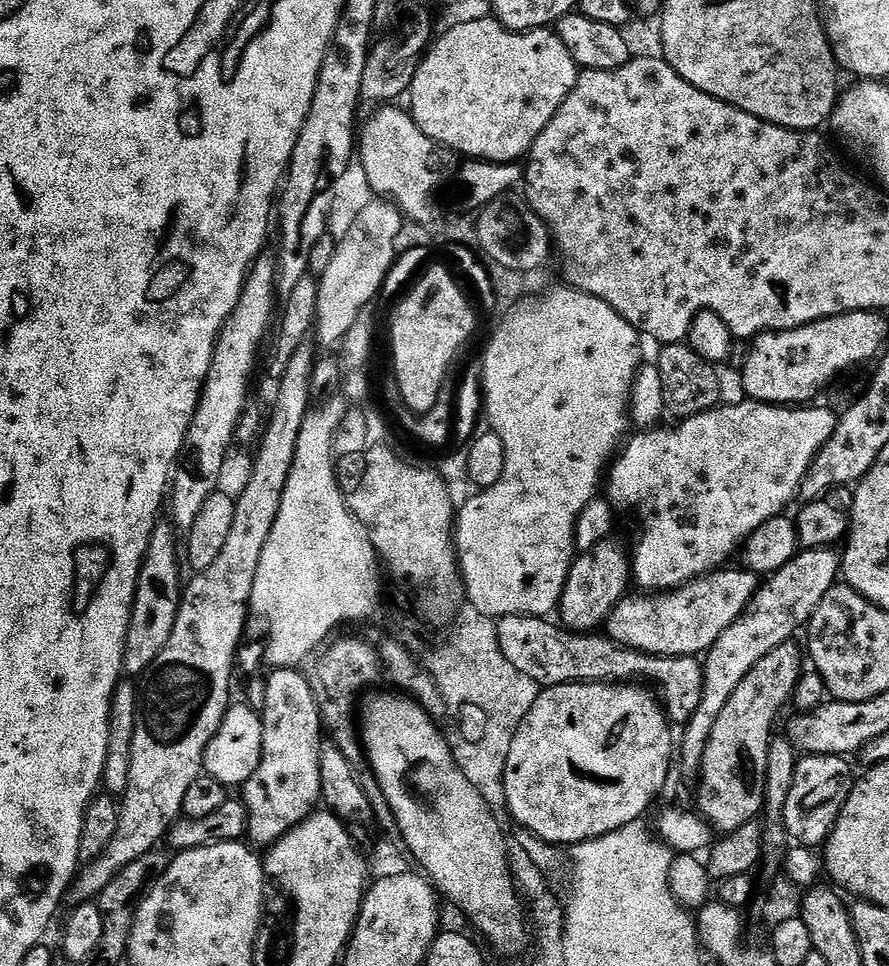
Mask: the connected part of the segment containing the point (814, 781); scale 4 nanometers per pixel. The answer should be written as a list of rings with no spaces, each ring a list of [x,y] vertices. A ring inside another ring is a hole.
[[[805,755],[797,759],[794,770],[794,786],[790,786],[790,794],[786,798],[786,806],[782,813],[784,828],[788,831],[788,836],[797,845],[819,849],[827,841],[828,836],[834,830],[838,822],[838,814],[842,814],[842,806],[846,806],[846,798],[852,792],[854,775],[849,761],[843,756],[810,756]]]

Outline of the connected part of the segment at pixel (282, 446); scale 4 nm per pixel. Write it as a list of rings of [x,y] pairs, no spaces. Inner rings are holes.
[[[306,351],[296,352],[290,358],[289,365],[282,369],[281,376],[284,377],[281,378],[280,389],[276,392],[276,405],[273,406],[272,413],[266,416],[262,435],[255,445],[256,457],[252,460],[248,481],[245,482],[240,496],[235,497],[234,523],[230,525],[230,534],[226,538],[226,543],[222,545],[222,551],[218,553],[218,558],[214,558],[213,564],[206,566],[204,572],[195,573],[191,577],[193,580],[183,585],[180,612],[176,616],[170,642],[166,642],[162,654],[154,658],[154,662],[144,671],[139,681],[136,725],[130,758],[130,782],[119,801],[118,830],[114,838],[110,838],[110,846],[106,846],[104,853],[79,873],[74,884],[74,892],[76,888],[80,898],[99,897],[102,889],[130,862],[140,858],[142,854],[157,851],[159,844],[156,843],[159,840],[163,841],[172,831],[173,824],[181,819],[182,798],[186,798],[186,790],[190,787],[190,782],[194,782],[202,774],[206,746],[214,738],[225,712],[230,707],[228,679],[232,676],[232,659],[236,656],[236,647],[244,636],[244,623],[247,622],[248,616],[250,617],[250,601],[254,574],[258,574],[258,558],[278,518],[282,494],[286,490],[286,482],[290,478],[290,470],[294,462],[294,450],[298,446],[300,427],[310,411],[308,400],[310,401],[312,396],[314,356]]]

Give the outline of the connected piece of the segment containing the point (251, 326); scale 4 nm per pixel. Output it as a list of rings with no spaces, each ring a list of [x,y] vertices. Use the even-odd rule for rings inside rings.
[[[257,262],[252,265],[244,289],[238,298],[238,306],[224,323],[220,337],[216,339],[214,358],[204,379],[204,389],[194,410],[194,418],[186,430],[184,445],[172,469],[170,481],[170,508],[175,531],[187,534],[194,526],[194,518],[202,511],[206,498],[217,491],[220,475],[224,472],[224,459],[228,456],[228,446],[233,443],[236,423],[244,409],[244,394],[248,388],[248,378],[256,364],[256,351],[268,332],[268,322],[272,318],[272,300],[277,297],[274,268],[271,263]]]

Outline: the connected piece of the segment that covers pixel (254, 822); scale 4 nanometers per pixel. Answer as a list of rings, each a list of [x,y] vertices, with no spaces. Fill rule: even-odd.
[[[278,668],[267,673],[266,702],[262,713],[262,758],[258,770],[242,785],[242,799],[248,807],[249,837],[253,836],[263,846],[271,846],[292,828],[302,823],[317,807],[321,799],[320,779],[316,754],[322,738],[320,711],[314,702],[314,694],[306,682],[303,671],[296,668]]]

